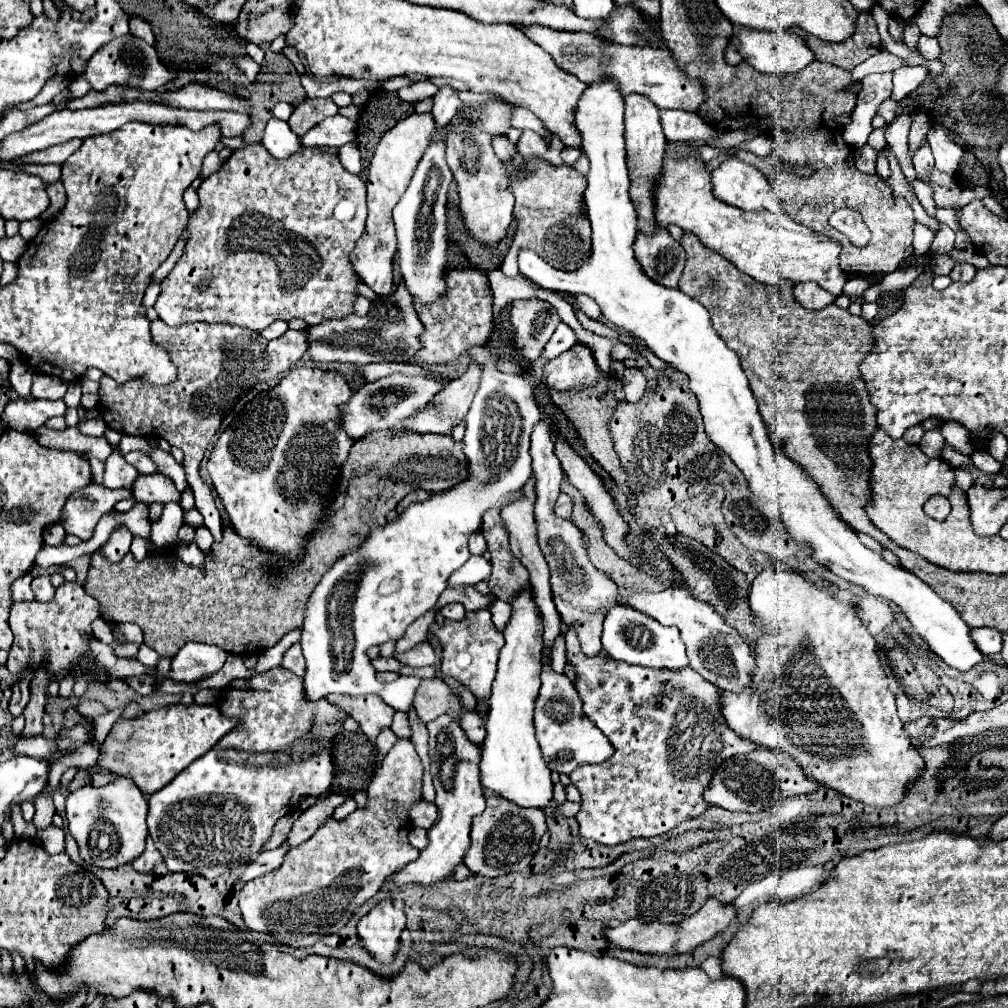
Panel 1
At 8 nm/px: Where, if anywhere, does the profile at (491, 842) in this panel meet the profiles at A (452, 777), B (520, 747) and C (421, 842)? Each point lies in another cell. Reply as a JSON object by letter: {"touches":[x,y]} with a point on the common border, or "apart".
{"A":{"touches":[471,827]},"B":{"touches":[514,801]},"C":"apart"}

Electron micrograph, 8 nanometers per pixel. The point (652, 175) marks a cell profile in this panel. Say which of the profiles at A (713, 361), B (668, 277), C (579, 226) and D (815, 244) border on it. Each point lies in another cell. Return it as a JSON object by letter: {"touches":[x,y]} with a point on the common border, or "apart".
{"A":{"touches":[626,165]},"B":{"touches":[648,232]},"C":"apart","D":{"touches":[658,185]}}

